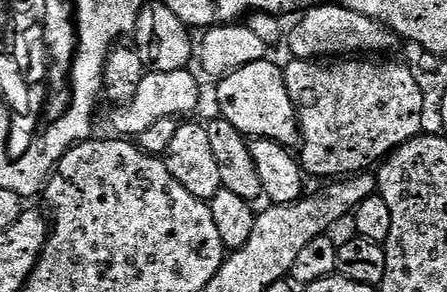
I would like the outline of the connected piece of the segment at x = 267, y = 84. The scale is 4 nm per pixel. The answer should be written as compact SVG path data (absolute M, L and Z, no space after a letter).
M270 59L251 62L219 80L215 86L217 112L221 118L230 121L244 137L288 145L298 135L295 107L285 88L283 70L272 62Z

